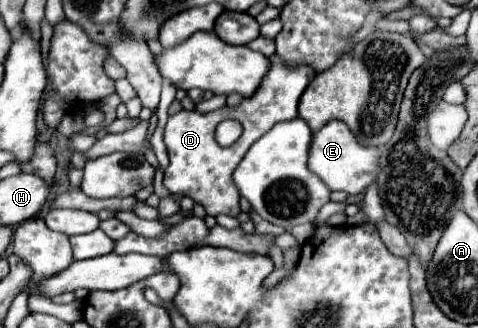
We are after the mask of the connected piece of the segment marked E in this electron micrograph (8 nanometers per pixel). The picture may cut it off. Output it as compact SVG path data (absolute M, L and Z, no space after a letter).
M331 120L311 138L309 168L329 186L329 190L343 190L351 196L357 196L377 178L379 156L381 148L363 148L345 122Z

